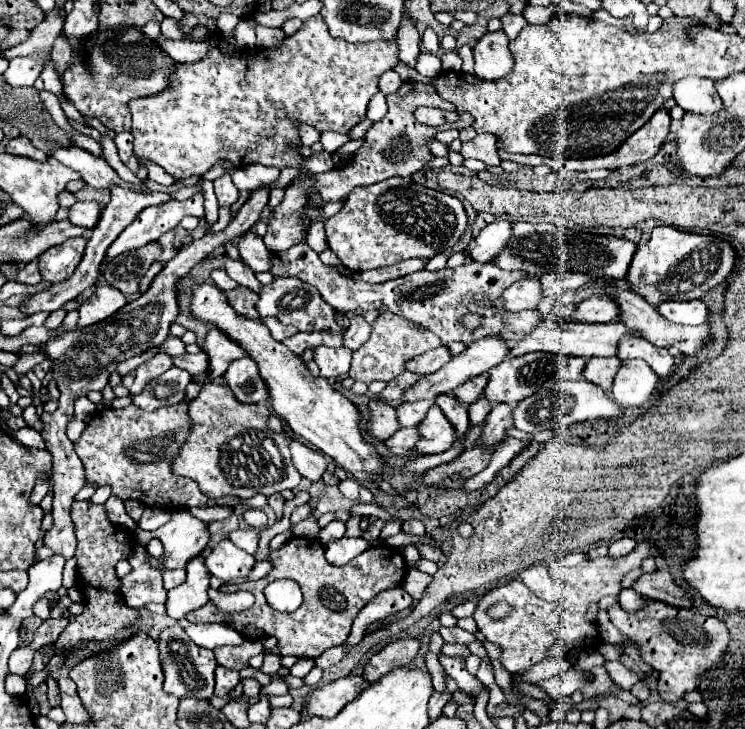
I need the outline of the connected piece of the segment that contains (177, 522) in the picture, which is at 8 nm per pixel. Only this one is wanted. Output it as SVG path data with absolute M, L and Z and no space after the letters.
M179 508L173 512L171 520L153 532L137 530L135 532L137 542L145 544L151 538L159 538L165 552L163 552L163 564L161 570L177 570L185 568L189 560L205 554L209 532L205 522L195 520L187 510Z

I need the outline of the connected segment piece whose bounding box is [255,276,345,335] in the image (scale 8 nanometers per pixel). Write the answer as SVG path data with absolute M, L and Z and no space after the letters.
M277 276L271 284L261 288L259 300L255 302L255 308L261 316L261 320L265 316L273 316L281 324L291 324L291 326L299 328L299 332L313 332L313 330L323 330L324 328L329 328L341 335L345 332L336 323L335 310L329 304L325 304L325 300L315 292L315 288L311 288L311 284L303 282L301 278Z

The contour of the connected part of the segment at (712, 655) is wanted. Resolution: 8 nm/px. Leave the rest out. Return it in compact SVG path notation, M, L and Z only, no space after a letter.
M645 600L643 612L627 614L619 602L607 608L609 620L613 626L631 642L639 646L639 656L645 664L659 672L659 696L665 702L677 702L683 698L685 692L695 690L699 684L699 676L713 664L721 662L727 646L729 646L729 632L727 626L709 616L695 614L687 608L675 608L659 600Z

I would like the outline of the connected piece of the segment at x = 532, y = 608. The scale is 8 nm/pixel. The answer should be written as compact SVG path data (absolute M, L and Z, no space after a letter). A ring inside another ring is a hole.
M639 542L631 554L619 560L603 556L595 560L585 560L573 568L567 568L561 562L551 562L547 570L557 590L555 600L541 600L521 580L511 580L507 584L493 588L479 600L479 606L475 606L475 612L473 612L473 620L477 622L479 632L489 642L499 644L503 648L503 654L501 654L503 668L509 674L523 674L533 664L541 662L545 658L547 648L559 640L567 644L575 644L575 646L581 646L581 644L589 646L591 642L595 642L599 630L595 624L589 624L585 620L585 612L589 604L601 600L607 594L617 596L621 592L623 574L629 572L631 568L639 568L643 558L647 556L651 556L651 546L647 542ZM497 602L505 602L511 606L509 616L499 618L499 620L487 616L487 610Z

